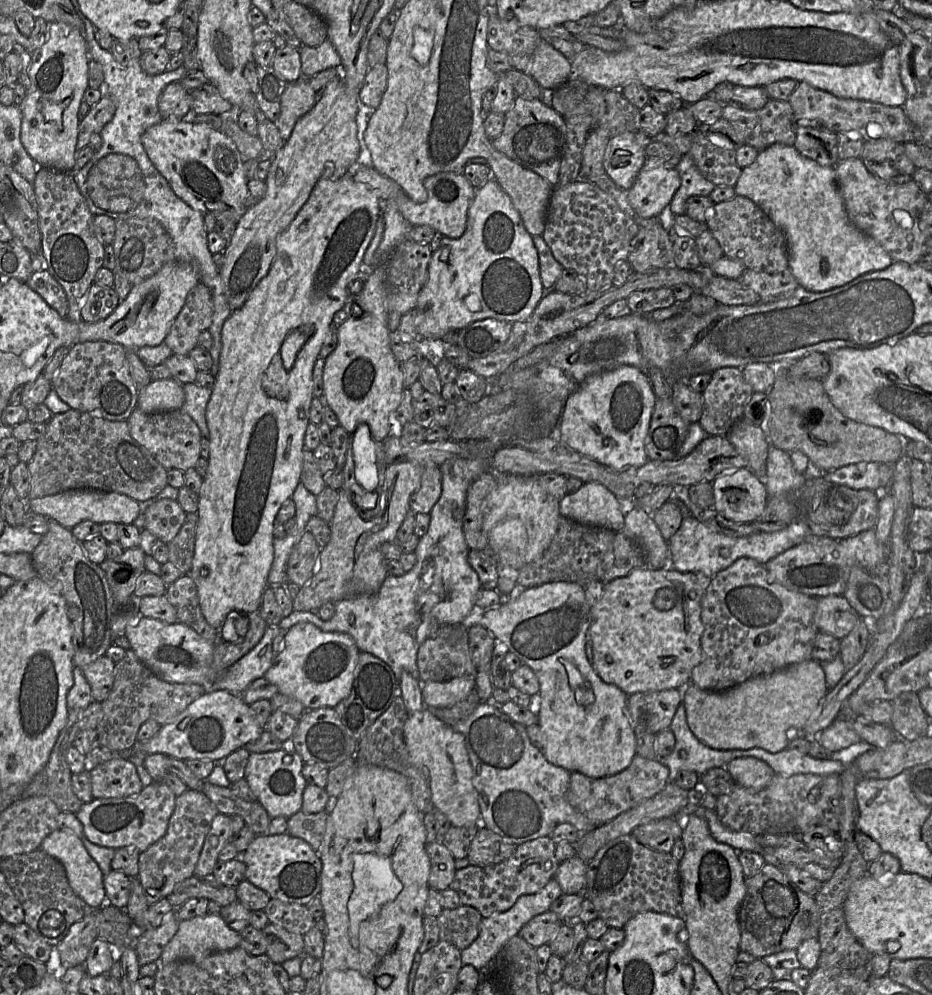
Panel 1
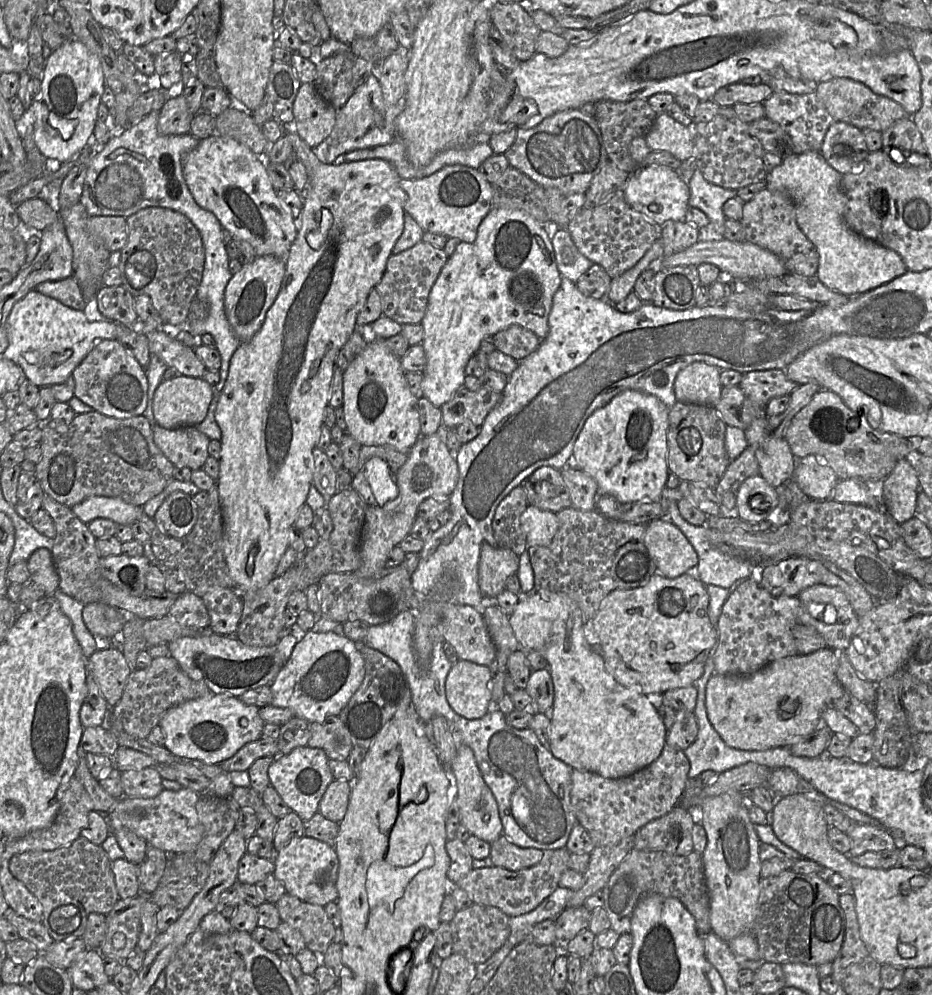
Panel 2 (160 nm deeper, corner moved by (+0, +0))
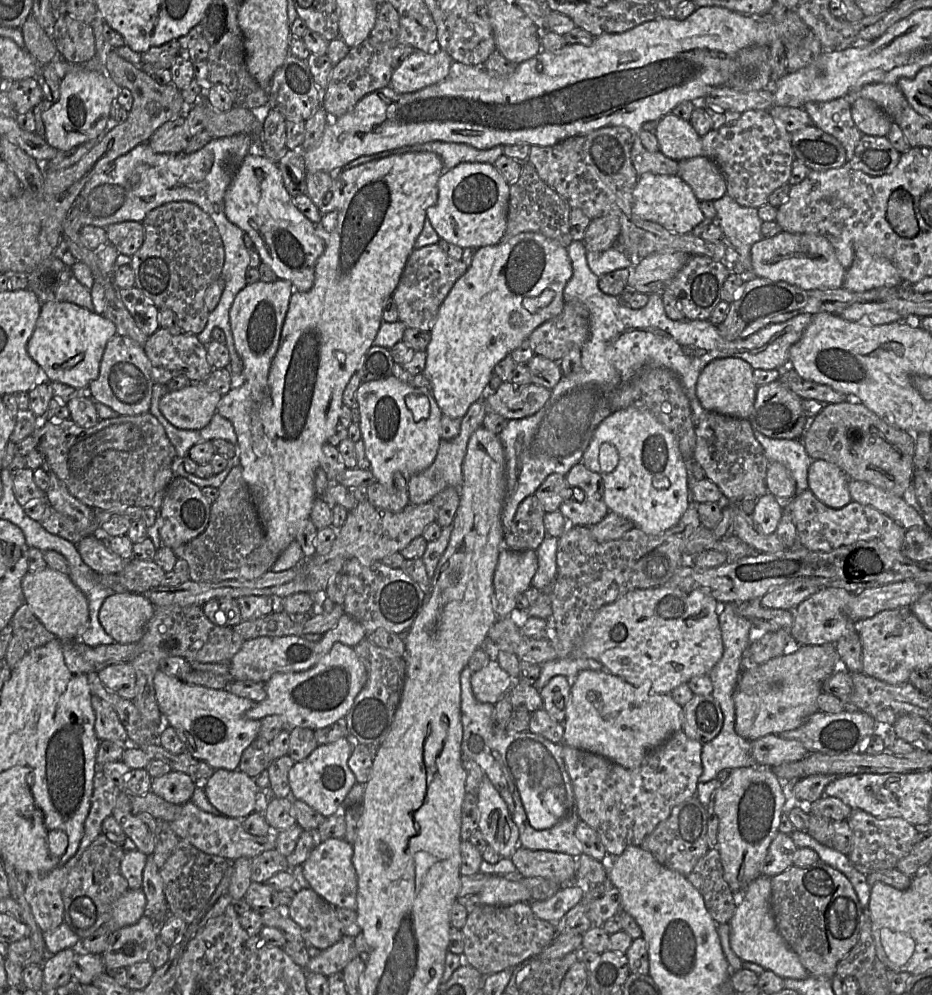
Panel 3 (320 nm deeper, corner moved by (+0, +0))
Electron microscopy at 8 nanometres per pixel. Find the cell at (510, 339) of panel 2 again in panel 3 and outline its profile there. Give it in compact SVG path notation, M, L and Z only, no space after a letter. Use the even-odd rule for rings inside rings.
M568 302L557 317L536 328L527 343L536 356L559 361L570 351L580 350L588 337L588 309L580 302Z

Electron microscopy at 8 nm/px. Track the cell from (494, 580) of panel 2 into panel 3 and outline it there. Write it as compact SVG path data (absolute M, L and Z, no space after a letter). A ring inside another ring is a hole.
M506 547L501 550L493 576L498 618L509 617L516 609L518 597L531 587L537 567L534 550L511 550Z

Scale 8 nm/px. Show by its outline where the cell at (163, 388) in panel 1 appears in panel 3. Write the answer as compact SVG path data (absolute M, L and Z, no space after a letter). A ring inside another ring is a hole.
M192 382L180 390L165 393L159 409L176 428L199 430L210 422L222 396L201 383Z

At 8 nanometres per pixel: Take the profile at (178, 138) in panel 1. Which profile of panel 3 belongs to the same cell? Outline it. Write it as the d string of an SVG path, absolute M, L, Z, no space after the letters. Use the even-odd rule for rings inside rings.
M264 154L247 155L225 193L224 210L229 221L251 238L262 262L269 266L279 279L289 281L299 292L307 292L313 287L315 265L324 252L325 243L316 234L315 223L294 205L293 197L286 190L281 172L274 162Z

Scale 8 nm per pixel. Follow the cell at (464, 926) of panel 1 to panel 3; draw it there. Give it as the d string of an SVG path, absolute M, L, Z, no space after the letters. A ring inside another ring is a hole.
M519 902L510 906L481 905L468 914L461 932L464 963L487 976L505 969L512 970L520 963L537 957L554 938L556 926L538 918L529 903Z

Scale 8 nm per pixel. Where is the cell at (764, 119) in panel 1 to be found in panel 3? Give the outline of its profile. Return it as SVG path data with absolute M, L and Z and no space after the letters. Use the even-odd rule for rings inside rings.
M844 97L826 102L808 102L802 107L808 113L813 126L841 142L849 160L863 135L852 119L852 102Z

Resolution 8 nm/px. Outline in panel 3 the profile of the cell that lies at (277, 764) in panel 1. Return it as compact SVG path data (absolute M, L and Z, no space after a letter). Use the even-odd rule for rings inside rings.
M349 737L340 738L326 745L319 745L306 759L296 762L288 773L290 794L325 817L342 812L343 802L357 783L348 766L354 743Z

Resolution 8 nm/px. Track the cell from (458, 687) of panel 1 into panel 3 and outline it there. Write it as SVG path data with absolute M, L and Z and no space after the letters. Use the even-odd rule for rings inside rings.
M490 660L470 679L474 697L481 703L496 704L509 693L515 681L496 660Z

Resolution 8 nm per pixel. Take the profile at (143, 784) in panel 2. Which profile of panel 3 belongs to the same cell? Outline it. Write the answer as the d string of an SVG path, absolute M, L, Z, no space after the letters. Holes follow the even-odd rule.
M171 771L152 779L150 792L167 802L183 805L189 801L197 785L193 778L182 772Z

